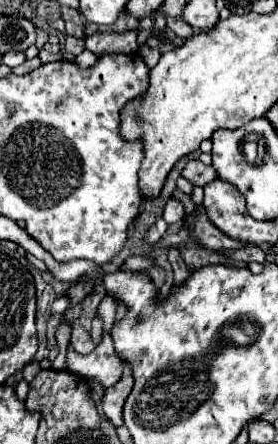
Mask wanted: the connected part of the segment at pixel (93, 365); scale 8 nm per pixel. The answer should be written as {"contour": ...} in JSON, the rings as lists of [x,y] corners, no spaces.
{"contour":[[[103,333],[101,345],[95,347],[89,355],[81,355],[69,346],[67,350],[67,369],[79,373],[81,377],[93,377],[105,387],[111,387],[119,381],[123,371],[123,359],[119,359],[111,335]]]}

